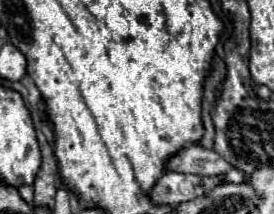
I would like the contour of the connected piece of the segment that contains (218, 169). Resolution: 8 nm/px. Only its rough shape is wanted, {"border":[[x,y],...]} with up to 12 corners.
{"border":[[187,145],[169,171],[219,175],[231,171],[215,149]]}

